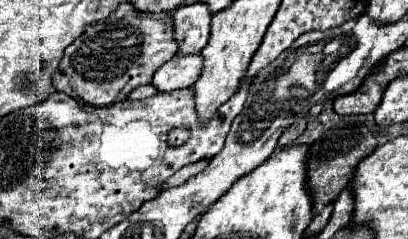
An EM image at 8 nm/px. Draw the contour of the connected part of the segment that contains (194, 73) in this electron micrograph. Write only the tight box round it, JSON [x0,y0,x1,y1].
[152,53,202,91]

